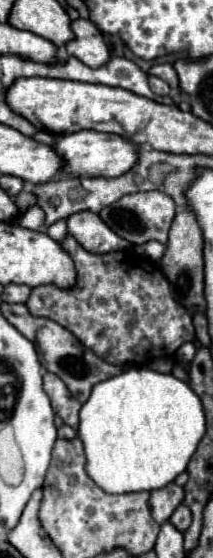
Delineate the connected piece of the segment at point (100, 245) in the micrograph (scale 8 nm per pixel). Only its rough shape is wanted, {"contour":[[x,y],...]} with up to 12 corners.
{"contour":[[93,212],[67,218],[69,234],[93,254],[127,250]]}

